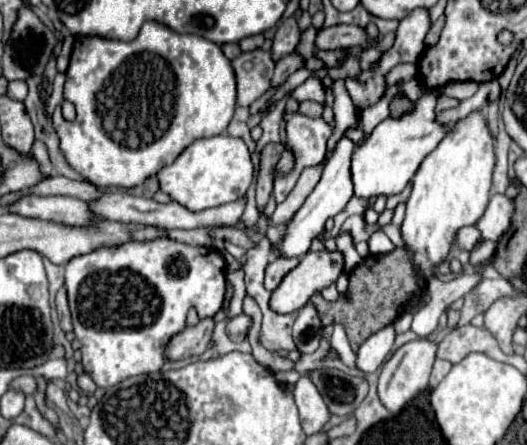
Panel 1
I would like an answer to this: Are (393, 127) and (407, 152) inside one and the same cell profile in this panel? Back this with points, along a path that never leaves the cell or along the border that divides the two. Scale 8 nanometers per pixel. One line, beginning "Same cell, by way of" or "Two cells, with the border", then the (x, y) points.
Same cell, by way of (396, 140)

